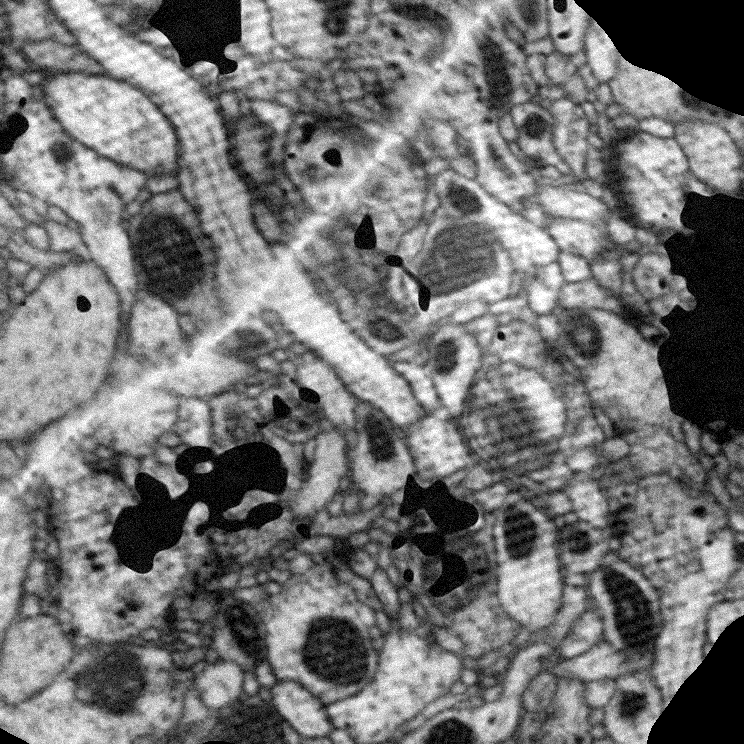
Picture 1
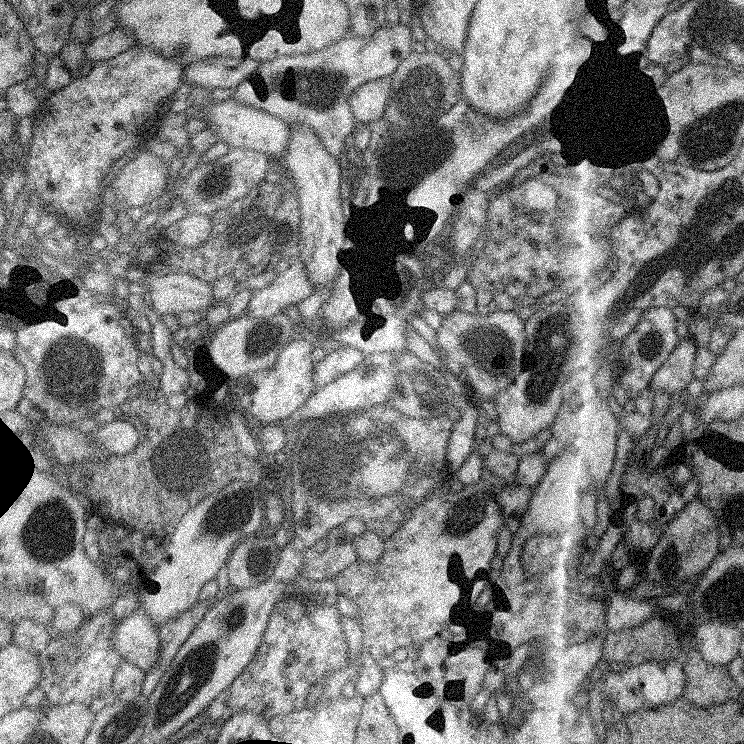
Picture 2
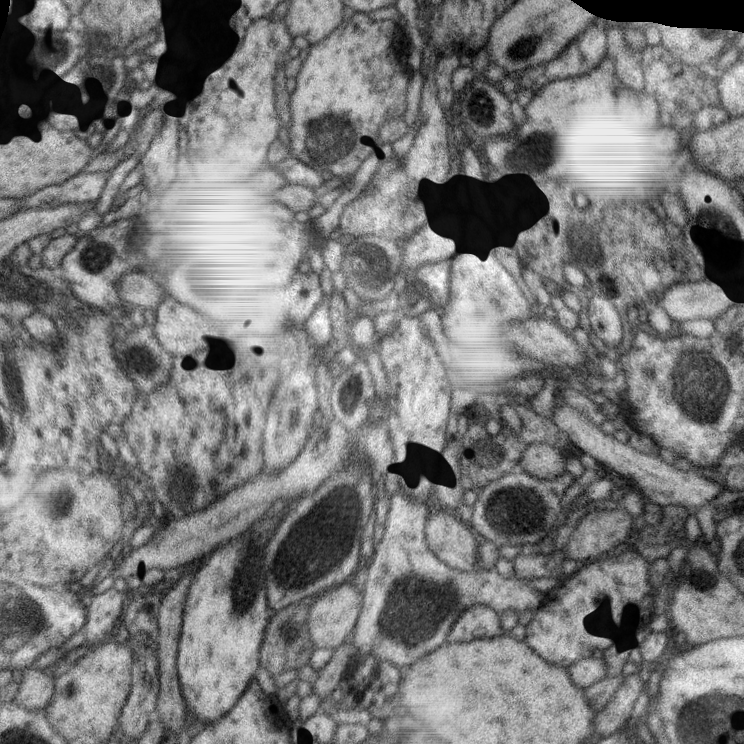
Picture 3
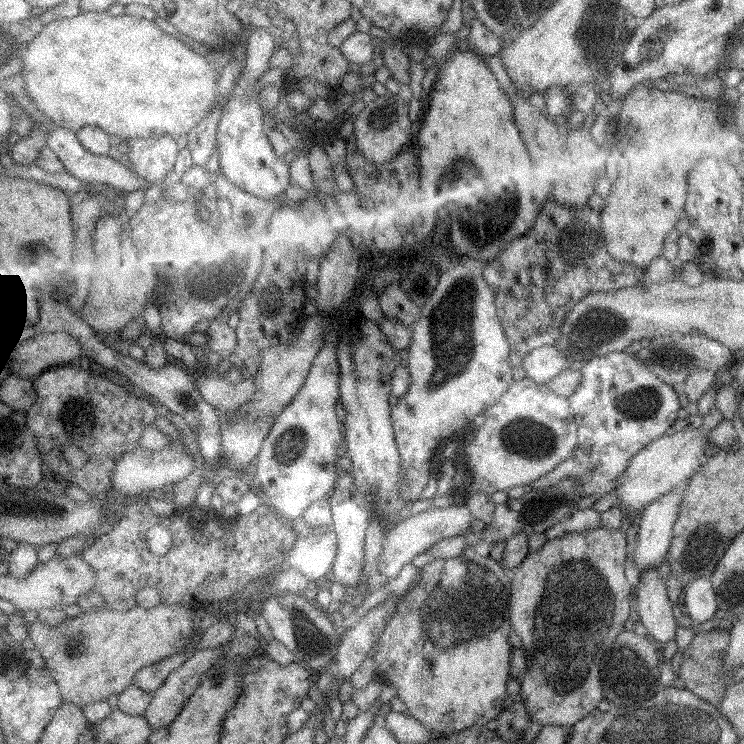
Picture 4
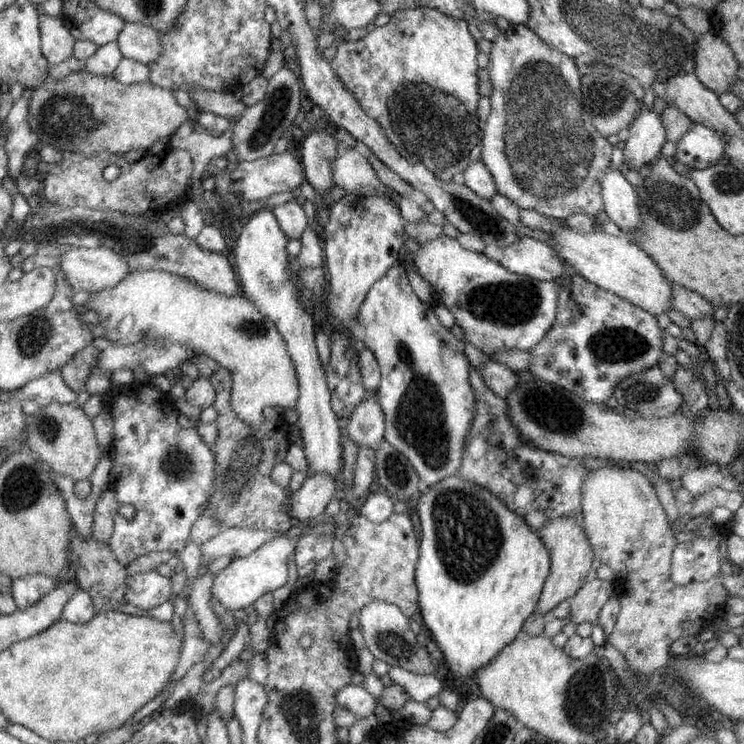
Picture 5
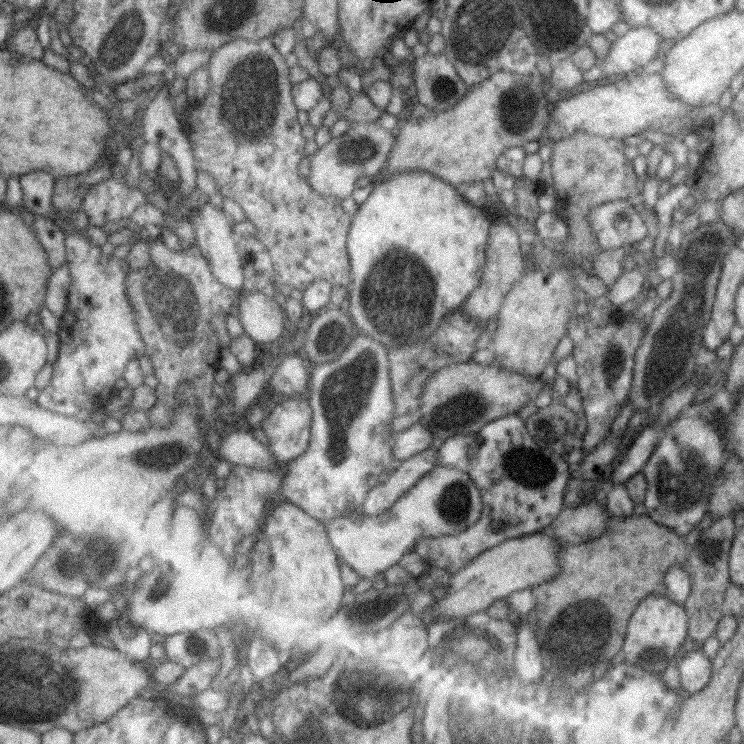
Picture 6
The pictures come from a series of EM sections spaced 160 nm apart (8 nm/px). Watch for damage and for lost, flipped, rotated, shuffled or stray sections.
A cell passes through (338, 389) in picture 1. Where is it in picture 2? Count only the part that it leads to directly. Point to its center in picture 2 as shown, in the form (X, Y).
(291, 286)

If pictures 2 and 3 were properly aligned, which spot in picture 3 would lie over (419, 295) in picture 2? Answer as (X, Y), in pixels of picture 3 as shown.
(332, 368)

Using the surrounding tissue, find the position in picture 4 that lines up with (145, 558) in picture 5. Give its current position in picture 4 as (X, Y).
(162, 190)

